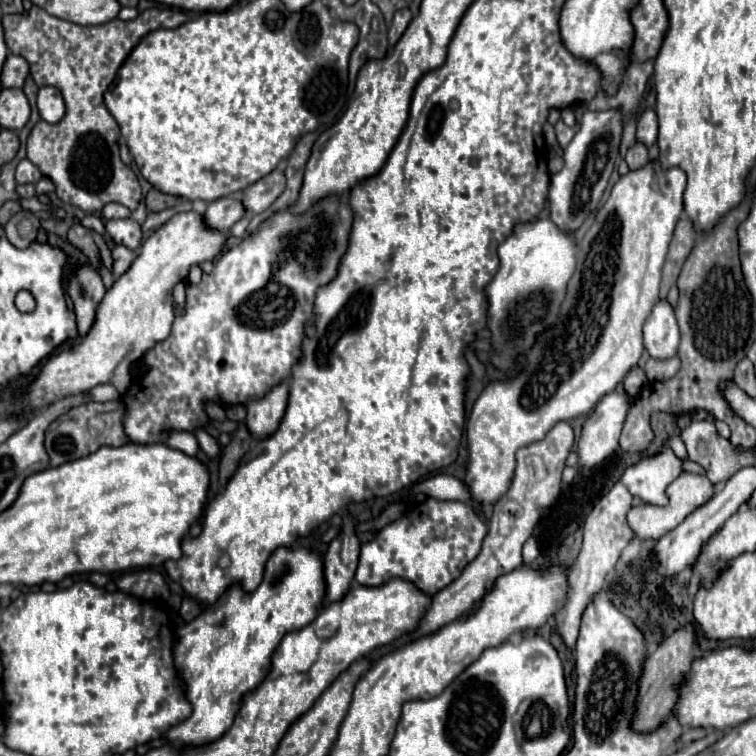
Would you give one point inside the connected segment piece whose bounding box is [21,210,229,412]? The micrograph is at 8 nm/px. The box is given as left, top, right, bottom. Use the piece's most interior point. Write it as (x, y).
(136, 314)

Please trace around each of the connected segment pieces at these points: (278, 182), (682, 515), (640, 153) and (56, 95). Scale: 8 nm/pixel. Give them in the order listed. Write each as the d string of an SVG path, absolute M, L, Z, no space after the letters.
M273 170L271 174L267 174L267 178L261 178L259 182L251 184L245 192L243 192L243 204L245 210L249 214L261 214L263 210L267 210L275 198L285 190L285 174L283 170Z
M683 472L667 488L667 496L669 496L669 504L667 506L643 506L643 504L635 506L635 508L631 508L627 512L627 524L635 532L637 540L641 540L641 542L645 542L645 540L659 540L663 534L667 534L679 522L683 522L695 508L699 508L701 504L705 504L713 496L713 492L715 492L715 486L709 482L709 478Z
M635 142L629 150L627 150L627 156L625 156L625 162L629 164L629 168L631 170L635 170L635 168L639 168L639 166L643 166L643 164L647 164L647 160L649 160L649 154L647 154L647 146L643 144L643 142Z
M43 86L39 90L39 96L37 96L37 106L39 106L39 114L45 122L49 124L55 124L55 122L61 122L63 116L65 116L65 102L63 102L63 96L57 88L53 86Z

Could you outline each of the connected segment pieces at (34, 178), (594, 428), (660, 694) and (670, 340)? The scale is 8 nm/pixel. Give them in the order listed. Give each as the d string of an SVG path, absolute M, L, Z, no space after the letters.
M21 160L19 166L17 166L17 172L15 172L15 178L17 178L17 184L27 184L27 182L35 184L35 182L39 182L43 178L43 174L29 160Z
M621 392L605 394L593 414L583 424L579 438L579 464L597 466L619 448L619 434L629 410L629 396Z
M685 626L683 630L677 630L673 636L669 636L653 654L645 658L641 666L641 676L637 682L639 688L635 698L635 716L631 720L631 730L635 730L637 734L651 734L671 718L673 706L677 700L675 688L695 658L693 650L695 650L693 628Z
M659 300L645 322L643 344L653 358L671 358L679 346L679 326L673 314L673 306L667 300Z

